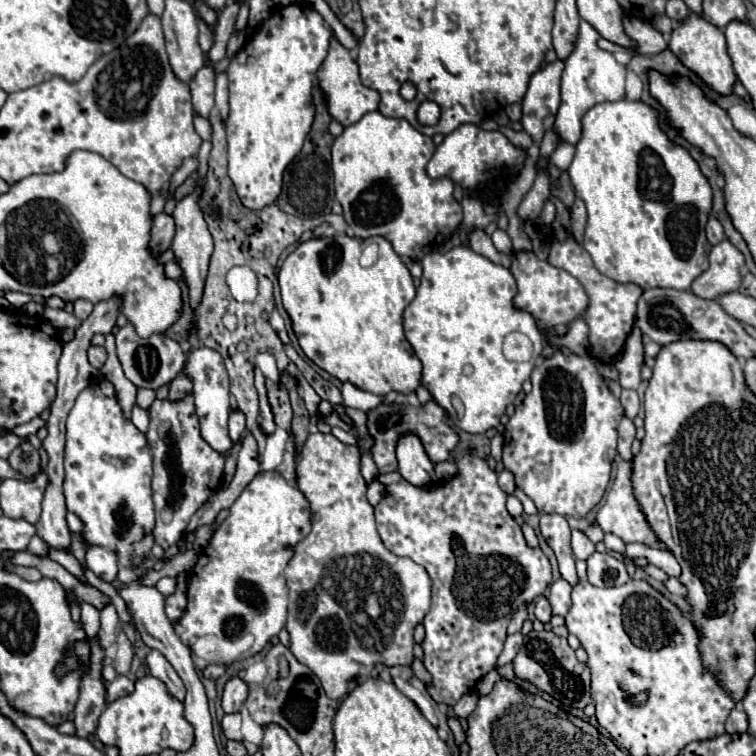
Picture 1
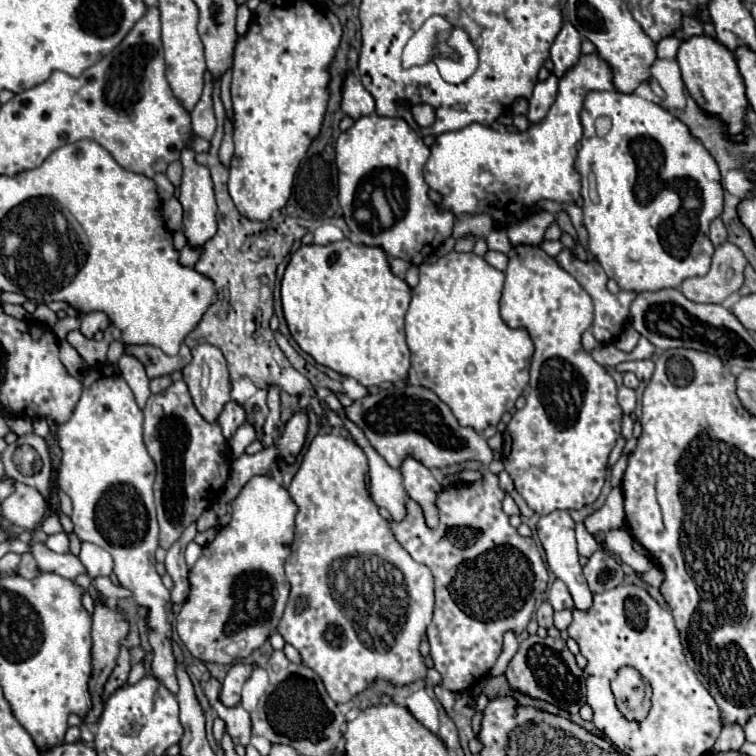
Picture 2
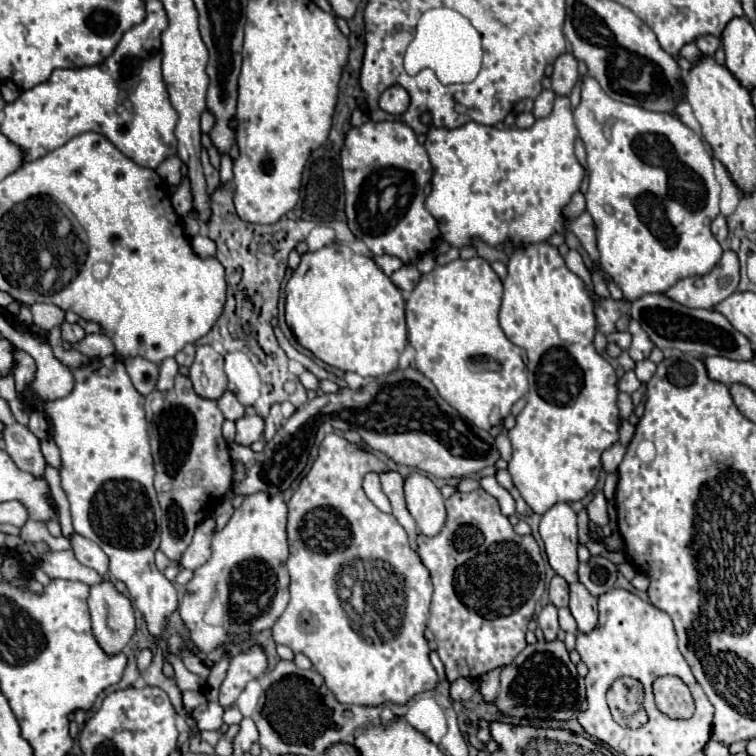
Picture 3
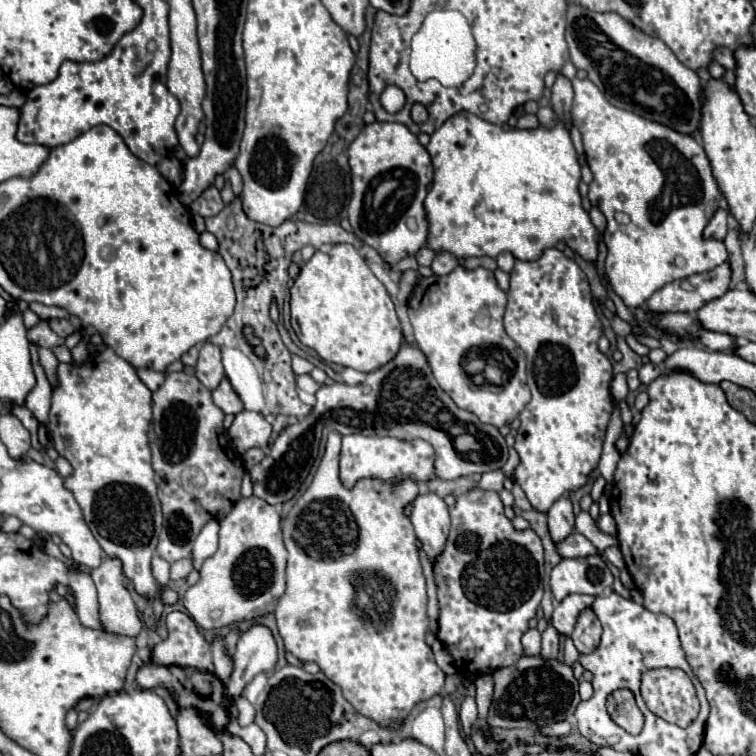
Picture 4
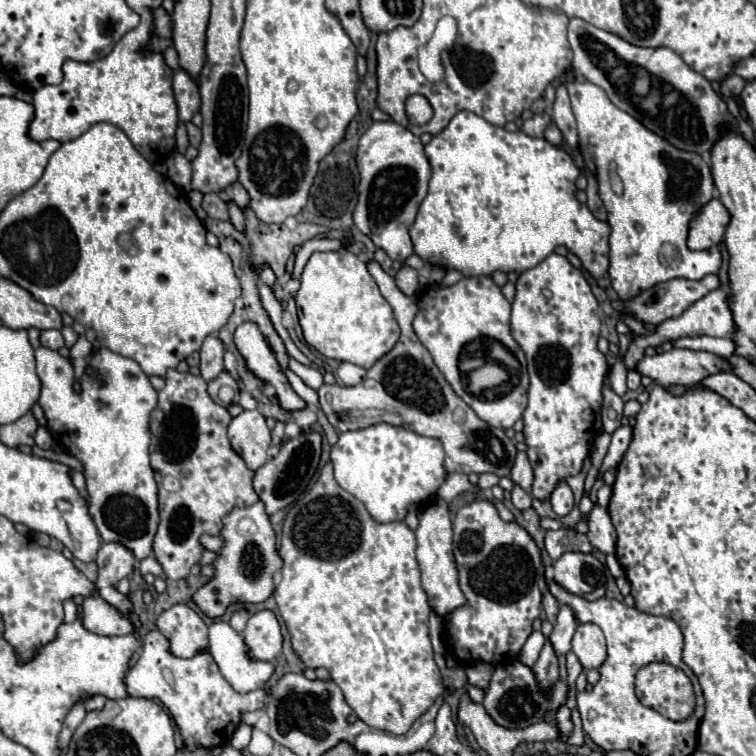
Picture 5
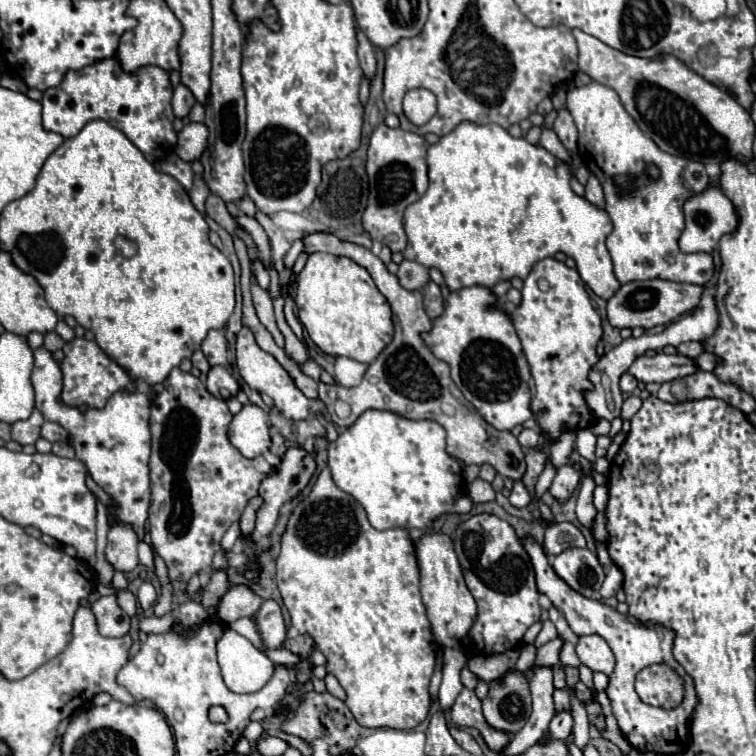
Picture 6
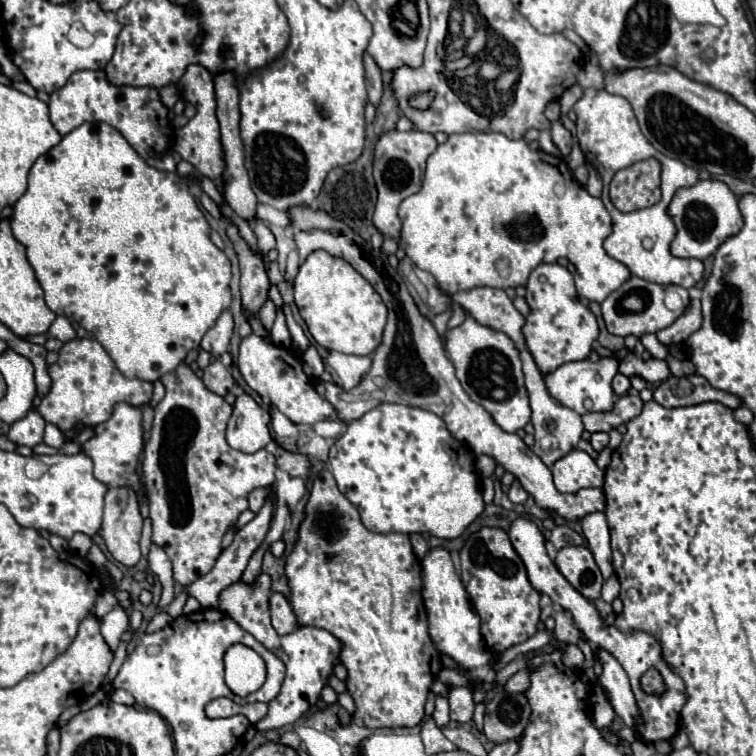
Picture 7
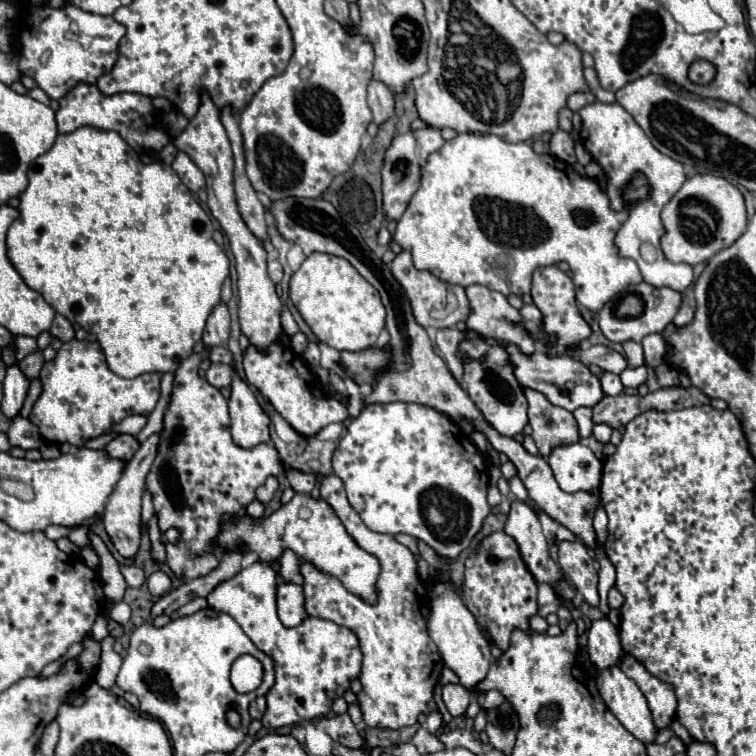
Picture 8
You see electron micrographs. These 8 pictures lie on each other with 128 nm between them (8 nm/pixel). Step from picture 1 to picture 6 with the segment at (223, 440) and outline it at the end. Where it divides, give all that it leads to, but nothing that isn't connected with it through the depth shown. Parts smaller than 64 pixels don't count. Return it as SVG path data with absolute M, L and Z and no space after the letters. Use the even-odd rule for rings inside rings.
M224 328L208 332L206 340L202 342L202 352L208 358L210 366L226 364L226 334L224 334Z

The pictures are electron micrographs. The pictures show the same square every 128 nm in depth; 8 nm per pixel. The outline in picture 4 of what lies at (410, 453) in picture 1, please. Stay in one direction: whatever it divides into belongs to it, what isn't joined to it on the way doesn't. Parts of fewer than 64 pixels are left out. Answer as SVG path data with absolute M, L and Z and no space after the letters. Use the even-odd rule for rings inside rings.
M430 492L420 494L414 498L412 508L412 524L416 530L416 538L422 544L422 550L426 552L428 560L434 564L434 560L444 552L444 544L448 540L450 532L450 516L446 502Z

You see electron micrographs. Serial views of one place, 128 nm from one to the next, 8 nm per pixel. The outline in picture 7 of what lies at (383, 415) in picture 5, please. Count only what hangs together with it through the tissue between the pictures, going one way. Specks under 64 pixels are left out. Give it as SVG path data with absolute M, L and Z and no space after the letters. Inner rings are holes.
M292 206L288 208L288 216L299 249L300 264L314 250L326 250L332 256L344 258L348 264L352 264L354 270L358 270L372 284L372 288L382 296L388 308L388 324L384 328L382 342L376 350L372 368L366 374L366 378L354 390L344 392L344 396L338 396L338 386L334 382L322 382L322 380L316 382L318 394L336 408L340 420L352 422L364 416L374 406L378 406L380 402L396 402L396 404L408 404L408 406L430 410L436 416L440 416L446 422L452 436L456 440L466 442L476 456L486 454L496 462L500 462L504 470L512 472L542 510L550 510L562 516L564 520L582 520L592 512L604 510L606 500L600 488L584 488L576 494L558 492L552 482L550 468L532 452L532 448L528 448L518 434L504 432L492 420L492 416L488 416L488 412L464 392L464 388L460 386L454 374L452 362L444 354L444 346L440 342L438 332L434 330L432 322L418 312L402 276L388 264L386 256L374 252L372 246L364 242L346 222L328 216L328 212L324 210L312 210L310 206ZM285 304L282 310L286 318L286 324L291 335L292 343L298 347L302 353L305 352L311 345L309 339L304 334L300 325L295 321L290 305Z

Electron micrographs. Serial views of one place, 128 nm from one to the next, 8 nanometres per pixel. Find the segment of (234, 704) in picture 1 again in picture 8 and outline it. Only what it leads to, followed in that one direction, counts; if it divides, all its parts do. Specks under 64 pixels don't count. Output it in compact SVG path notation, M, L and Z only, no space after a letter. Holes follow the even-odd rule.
M280 584L278 586L278 616L284 626L298 626L304 616L304 594L298 584Z

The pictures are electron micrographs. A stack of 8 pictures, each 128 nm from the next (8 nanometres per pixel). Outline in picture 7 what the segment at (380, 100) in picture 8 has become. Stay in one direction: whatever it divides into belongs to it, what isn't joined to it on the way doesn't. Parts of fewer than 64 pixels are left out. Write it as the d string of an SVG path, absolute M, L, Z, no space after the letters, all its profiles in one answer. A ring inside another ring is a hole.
M366 54L364 56L364 68L366 68L366 88L368 88L368 100L378 106L382 100L382 74L376 62Z

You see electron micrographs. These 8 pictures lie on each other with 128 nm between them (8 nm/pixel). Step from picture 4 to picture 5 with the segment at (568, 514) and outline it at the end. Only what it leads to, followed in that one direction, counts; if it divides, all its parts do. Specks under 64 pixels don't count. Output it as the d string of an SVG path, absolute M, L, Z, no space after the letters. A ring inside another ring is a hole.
M560 480L560 484L556 484L556 488L550 494L550 502L558 516L566 516L574 508L574 494L566 480Z

